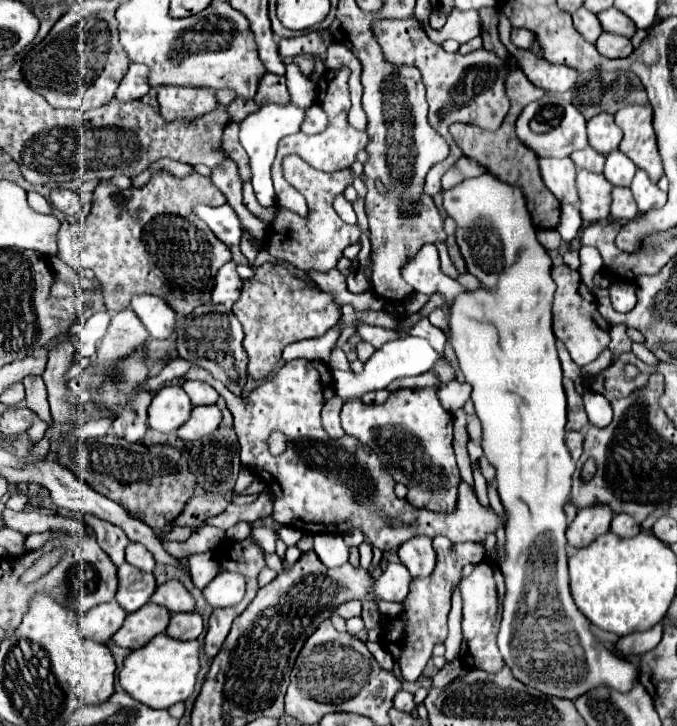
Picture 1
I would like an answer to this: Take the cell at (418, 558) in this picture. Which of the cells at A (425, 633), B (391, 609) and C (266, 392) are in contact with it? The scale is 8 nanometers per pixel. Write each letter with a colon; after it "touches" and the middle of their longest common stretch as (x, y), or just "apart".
A: touches (435, 562)
B: apart
C: touches (412, 537)

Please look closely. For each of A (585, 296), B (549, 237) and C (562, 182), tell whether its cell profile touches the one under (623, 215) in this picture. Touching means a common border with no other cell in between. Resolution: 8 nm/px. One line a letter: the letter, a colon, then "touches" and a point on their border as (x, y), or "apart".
A: apart
B: apart
C: apart

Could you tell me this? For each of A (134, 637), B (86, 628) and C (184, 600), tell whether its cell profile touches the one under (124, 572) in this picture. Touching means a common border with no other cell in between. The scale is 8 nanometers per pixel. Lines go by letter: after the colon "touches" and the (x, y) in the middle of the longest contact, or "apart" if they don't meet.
A: touches (139, 608)
B: touches (120, 606)
C: touches (153, 593)

